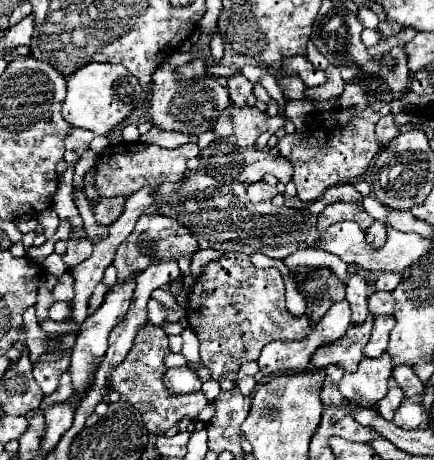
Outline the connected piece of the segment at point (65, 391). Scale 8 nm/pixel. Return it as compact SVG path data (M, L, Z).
M66 371L66 373L62 375L62 379L60 379L58 391L52 393L52 395L48 395L48 397L44 397L42 409L46 409L46 407L52 405L52 403L58 403L58 401L68 401L68 399L72 399L72 395L74 395L74 387L70 385L70 373Z

